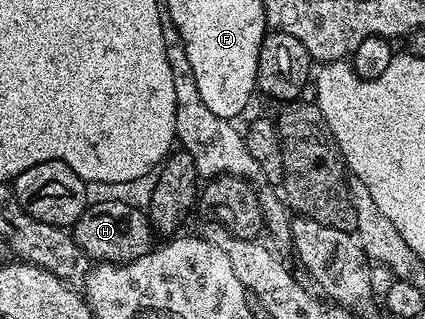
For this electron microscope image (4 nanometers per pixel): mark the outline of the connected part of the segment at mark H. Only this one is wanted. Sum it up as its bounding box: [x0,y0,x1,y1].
[70,200,154,264]

